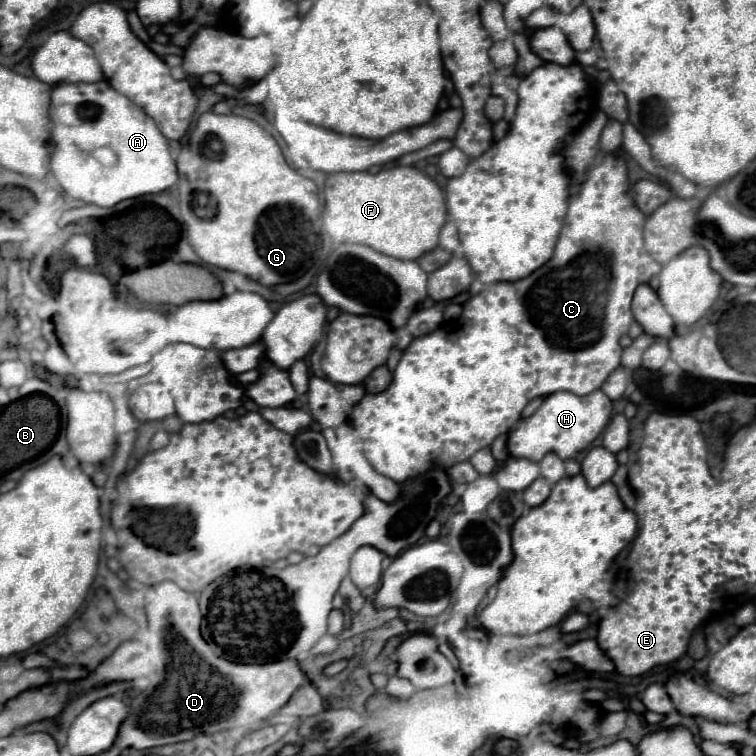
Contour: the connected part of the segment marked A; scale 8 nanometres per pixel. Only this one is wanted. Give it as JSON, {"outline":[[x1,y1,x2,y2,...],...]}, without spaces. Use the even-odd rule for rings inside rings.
{"outline":[[105,80,87,84,57,84,51,90,51,134,49,144,55,146,55,150,49,154,49,172,55,176,55,180,61,184,61,188,75,200,97,204,103,208,111,208,121,200,143,196,143,194,157,194,177,184,177,166,171,158,167,138,159,132,157,124,127,96,115,92],[63,106,77,106,81,108,79,124,67,126,59,116,57,110]]}

